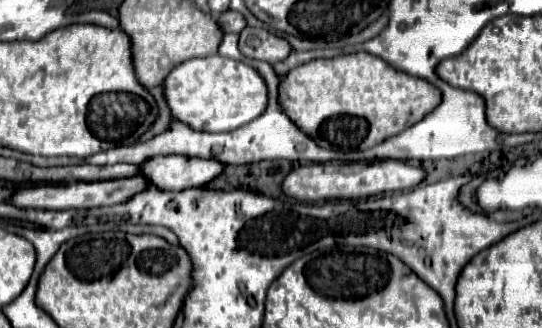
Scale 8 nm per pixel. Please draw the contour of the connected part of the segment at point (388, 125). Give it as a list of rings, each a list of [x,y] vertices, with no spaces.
[[[370,53],[314,59],[294,67],[278,85],[278,101],[302,133],[332,151],[366,151],[418,123],[440,103],[440,91],[418,77],[396,71]]]

